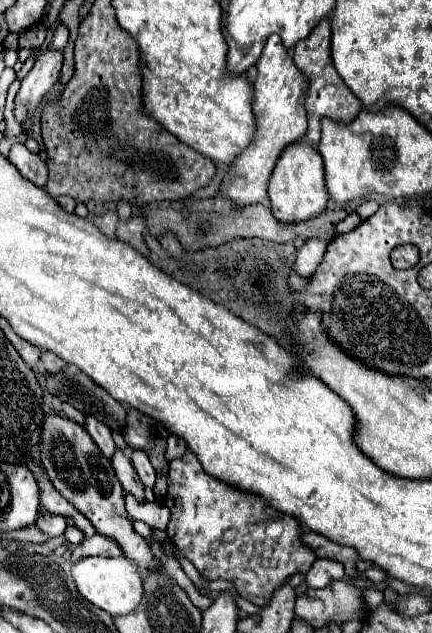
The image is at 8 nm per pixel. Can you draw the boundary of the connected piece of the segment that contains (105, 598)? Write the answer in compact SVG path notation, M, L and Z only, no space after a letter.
M120 556L120 558L82 558L72 566L72 578L76 582L78 592L92 602L94 606L106 610L110 616L122 616L132 612L142 600L142 578L138 574L138 564L134 560Z

